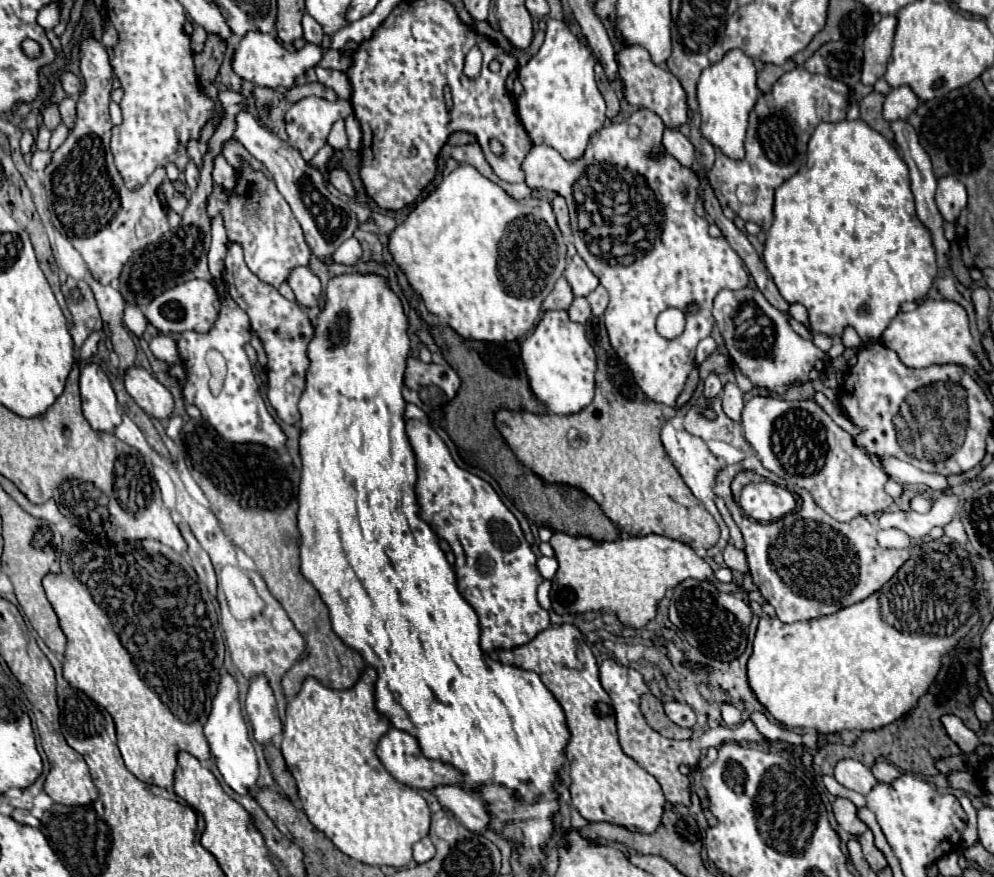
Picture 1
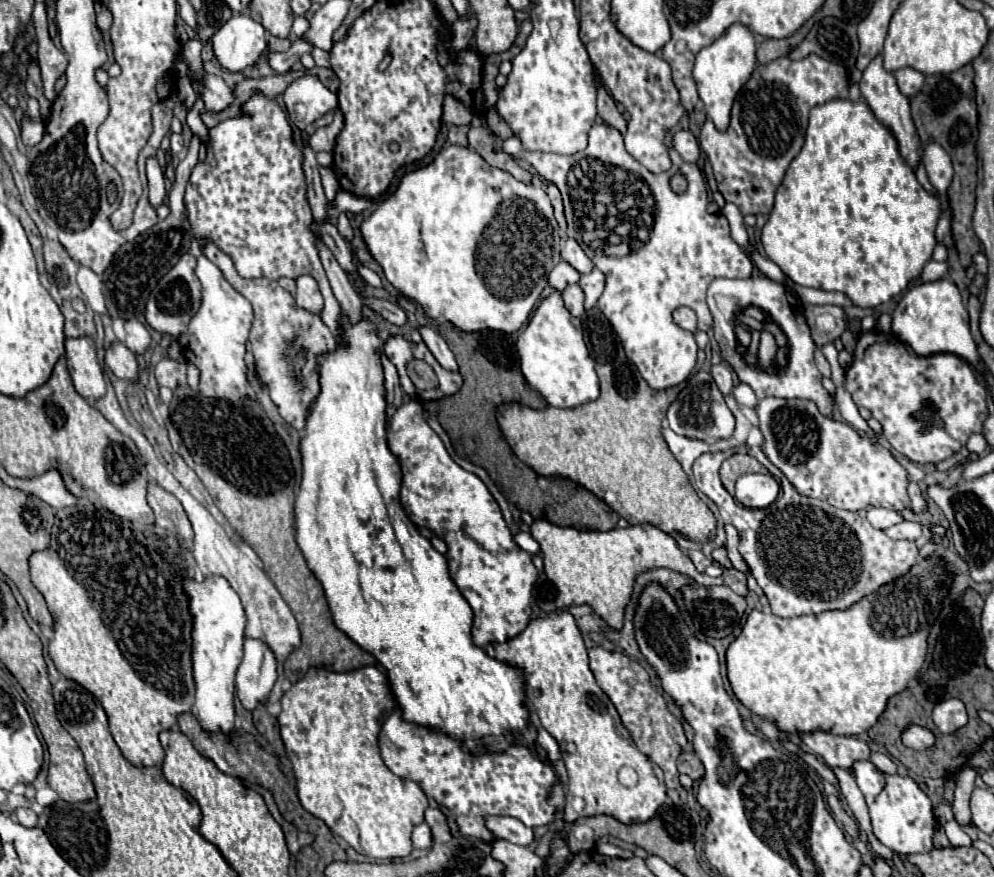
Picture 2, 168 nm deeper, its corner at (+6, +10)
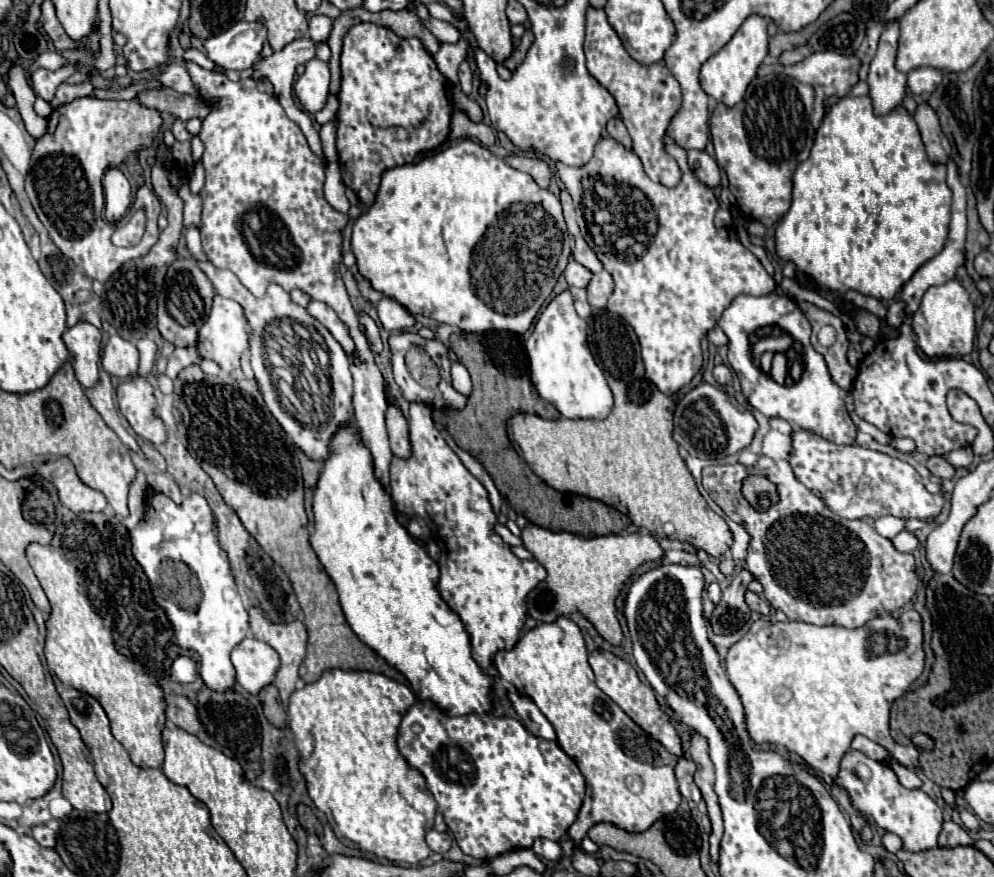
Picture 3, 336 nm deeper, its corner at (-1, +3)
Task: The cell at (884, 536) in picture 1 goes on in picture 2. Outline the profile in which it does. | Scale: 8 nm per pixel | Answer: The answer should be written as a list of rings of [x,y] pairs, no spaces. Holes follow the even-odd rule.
[[[901,522],[887,530],[883,530],[893,540],[917,540],[921,536],[921,524],[917,522]]]

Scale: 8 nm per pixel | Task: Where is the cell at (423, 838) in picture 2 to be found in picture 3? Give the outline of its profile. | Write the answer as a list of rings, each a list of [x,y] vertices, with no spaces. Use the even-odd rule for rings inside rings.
[[[430,829],[430,831],[426,833],[426,843],[428,843],[428,847],[430,847],[434,853],[446,853],[446,851],[450,849],[452,839],[450,839],[448,833],[438,833],[436,829]]]

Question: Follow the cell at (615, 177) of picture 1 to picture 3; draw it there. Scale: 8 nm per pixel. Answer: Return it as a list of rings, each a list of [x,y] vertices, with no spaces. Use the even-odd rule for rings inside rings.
[[[604,137],[604,139],[600,139],[600,141],[596,143],[594,157],[592,157],[586,165],[582,165],[582,167],[570,167],[570,165],[564,165],[564,163],[558,161],[558,163],[556,163],[556,171],[558,171],[560,181],[566,185],[568,193],[572,195],[574,209],[576,209],[576,219],[578,219],[578,227],[580,227],[580,233],[582,233],[584,241],[586,241],[588,247],[596,253],[596,257],[598,257],[600,263],[604,265],[604,269],[614,277],[614,293],[612,293],[610,299],[608,299],[608,311],[614,313],[614,315],[620,315],[620,317],[634,329],[634,333],[638,335],[640,349],[642,349],[642,361],[644,361],[648,379],[650,379],[664,395],[674,395],[680,387],[688,385],[688,383],[694,379],[694,375],[700,371],[700,367],[702,367],[702,349],[700,349],[700,341],[702,341],[702,337],[718,323],[722,311],[726,309],[726,303],[730,303],[730,299],[734,299],[734,295],[740,295],[740,293],[748,293],[748,295],[766,295],[766,293],[770,293],[770,291],[776,289],[776,283],[774,283],[774,279],[766,273],[766,269],[762,267],[762,263],[754,257],[754,253],[752,253],[750,249],[746,249],[746,247],[740,243],[740,239],[738,239],[738,235],[736,235],[734,229],[730,229],[730,227],[718,229],[718,227],[714,225],[714,215],[716,215],[716,211],[718,211],[718,199],[716,199],[714,191],[712,191],[708,185],[704,185],[702,181],[698,181],[698,179],[694,177],[694,173],[690,171],[687,162],[687,152],[684,151],[680,145],[674,143],[674,141],[670,141],[670,144],[666,144],[664,149],[676,159],[678,165],[680,165],[680,171],[682,171],[680,183],[678,183],[676,187],[672,187],[672,189],[668,189],[668,187],[664,187],[664,185],[660,185],[660,183],[650,181],[650,179],[646,177],[644,169],[642,169],[640,159],[638,159],[630,149],[626,149],[626,147],[622,147],[618,141],[614,141],[612,137]]]

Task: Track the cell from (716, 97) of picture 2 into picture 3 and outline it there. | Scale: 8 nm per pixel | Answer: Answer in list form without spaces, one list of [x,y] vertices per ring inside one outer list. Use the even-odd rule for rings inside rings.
[[[752,15],[740,25],[740,29],[734,33],[734,37],[726,45],[702,65],[700,85],[704,93],[714,97],[718,103],[724,103],[726,107],[734,107],[744,97],[748,83],[756,77],[756,71],[766,55],[768,55],[766,19]]]

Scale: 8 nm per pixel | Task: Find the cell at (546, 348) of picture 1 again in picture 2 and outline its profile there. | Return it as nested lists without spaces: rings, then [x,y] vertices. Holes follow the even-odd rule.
[[[559,290],[549,294],[537,306],[529,324],[517,338],[517,352],[527,384],[535,388],[549,406],[575,408],[599,398],[599,380],[593,368],[593,358],[583,340],[581,320],[567,312]]]

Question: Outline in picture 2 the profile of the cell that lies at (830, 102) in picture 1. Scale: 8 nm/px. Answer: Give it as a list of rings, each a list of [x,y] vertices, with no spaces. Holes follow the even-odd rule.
[[[785,56],[771,64],[759,64],[733,102],[729,128],[719,132],[707,120],[699,136],[723,198],[737,204],[741,214],[769,214],[785,170],[803,146],[809,110],[817,102],[847,98],[847,88],[847,70],[819,56],[803,60],[789,60]]]

